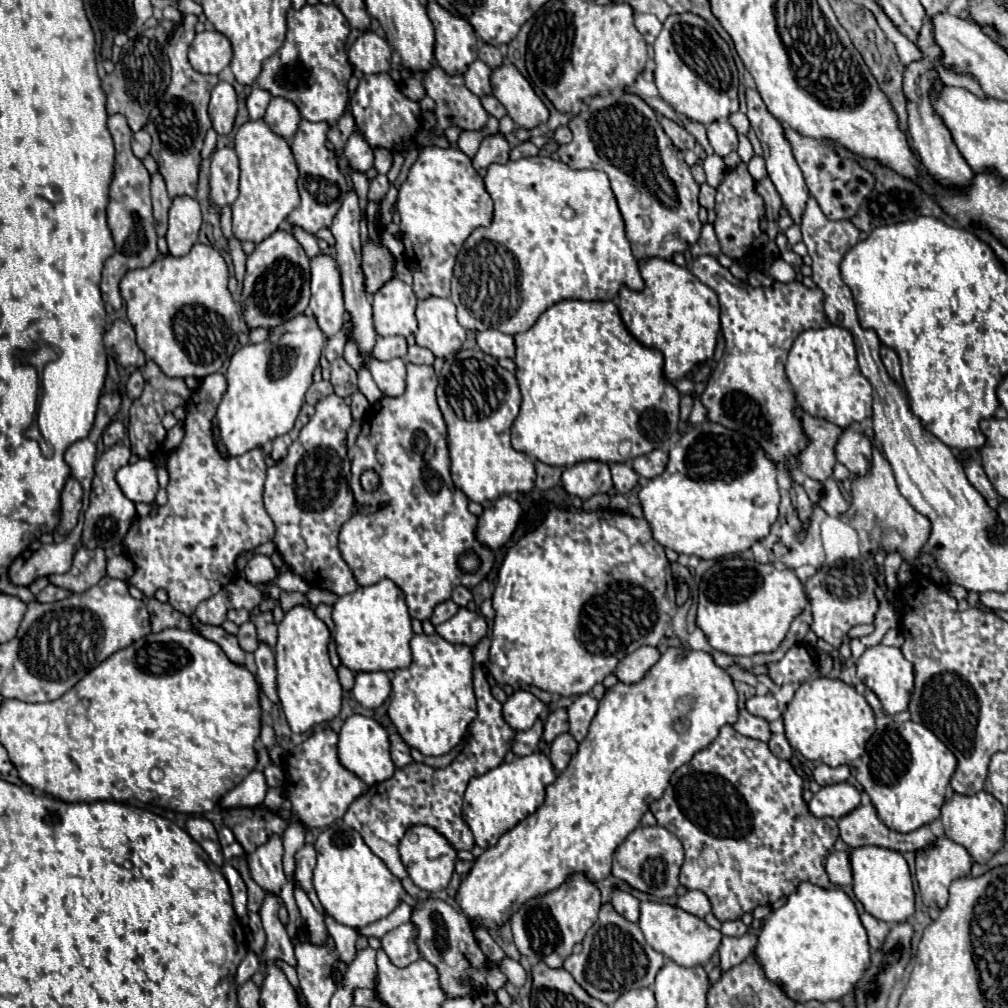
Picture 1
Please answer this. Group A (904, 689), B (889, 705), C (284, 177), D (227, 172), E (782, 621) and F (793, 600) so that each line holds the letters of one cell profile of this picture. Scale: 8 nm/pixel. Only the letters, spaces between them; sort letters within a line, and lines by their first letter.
A B
C
D
E F

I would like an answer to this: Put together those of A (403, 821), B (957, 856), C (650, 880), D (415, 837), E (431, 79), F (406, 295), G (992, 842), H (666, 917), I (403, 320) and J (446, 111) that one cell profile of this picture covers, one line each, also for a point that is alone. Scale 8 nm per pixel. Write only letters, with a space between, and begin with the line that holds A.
A
B
C
D
E J
F I
G
H

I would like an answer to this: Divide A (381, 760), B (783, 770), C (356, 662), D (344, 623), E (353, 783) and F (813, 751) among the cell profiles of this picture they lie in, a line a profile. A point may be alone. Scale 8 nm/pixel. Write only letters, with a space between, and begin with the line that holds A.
A
B
C D
E
F

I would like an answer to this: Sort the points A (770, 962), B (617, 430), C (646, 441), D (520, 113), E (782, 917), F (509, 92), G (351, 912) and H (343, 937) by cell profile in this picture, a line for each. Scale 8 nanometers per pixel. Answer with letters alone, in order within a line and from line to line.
A E
B C
D F
G
H

